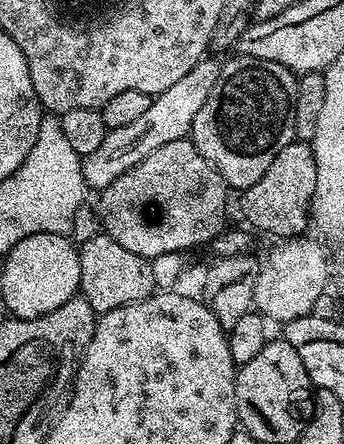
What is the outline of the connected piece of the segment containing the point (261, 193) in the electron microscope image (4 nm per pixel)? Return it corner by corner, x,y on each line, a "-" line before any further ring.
296,138
288,146
284,146
284,150
276,154
276,158
272,158
272,163
268,170
264,170
260,182
241,193
242,216
255,233
278,236
274,238
298,238
310,224
310,207
315,194
316,154
307,141

